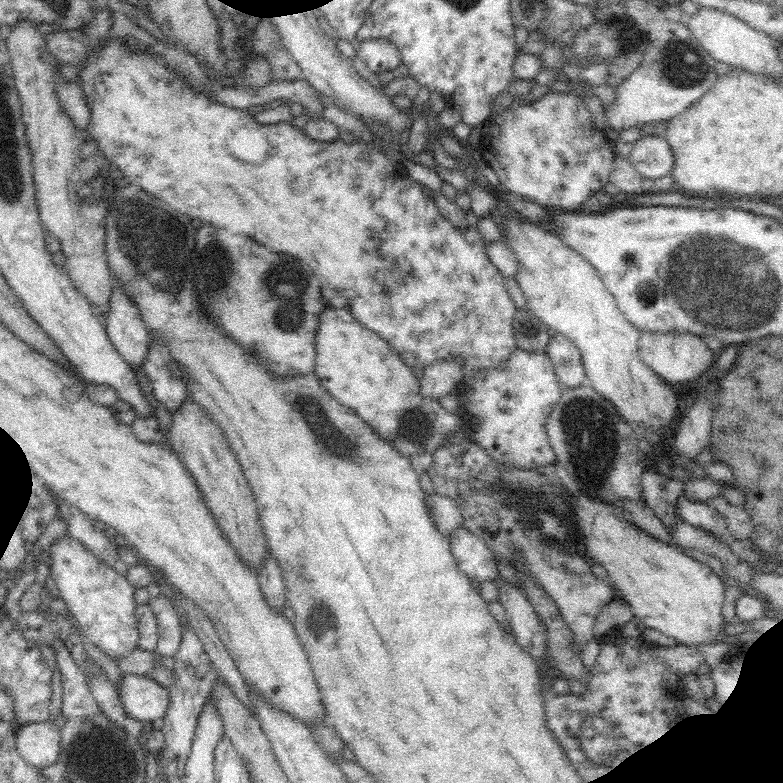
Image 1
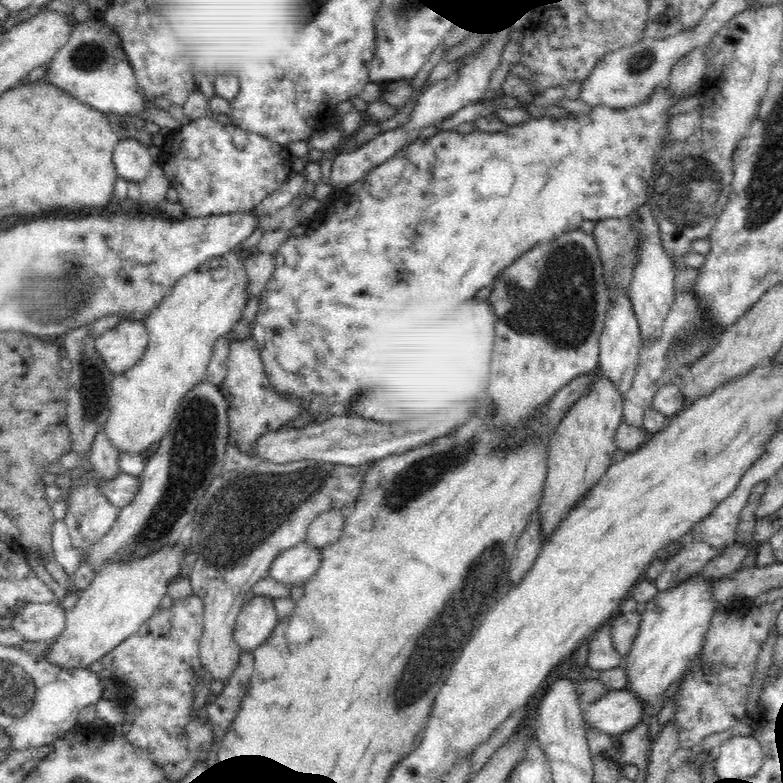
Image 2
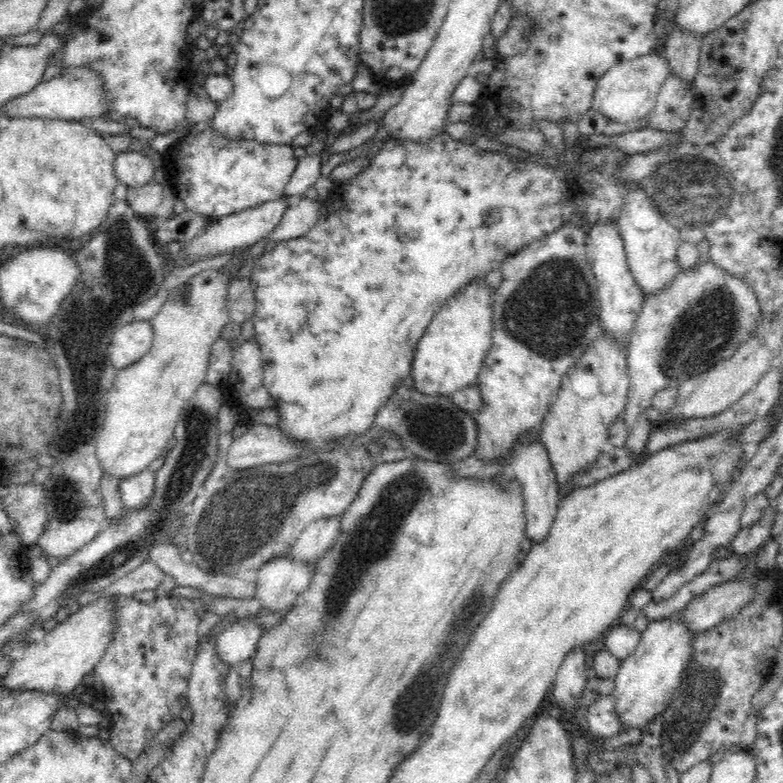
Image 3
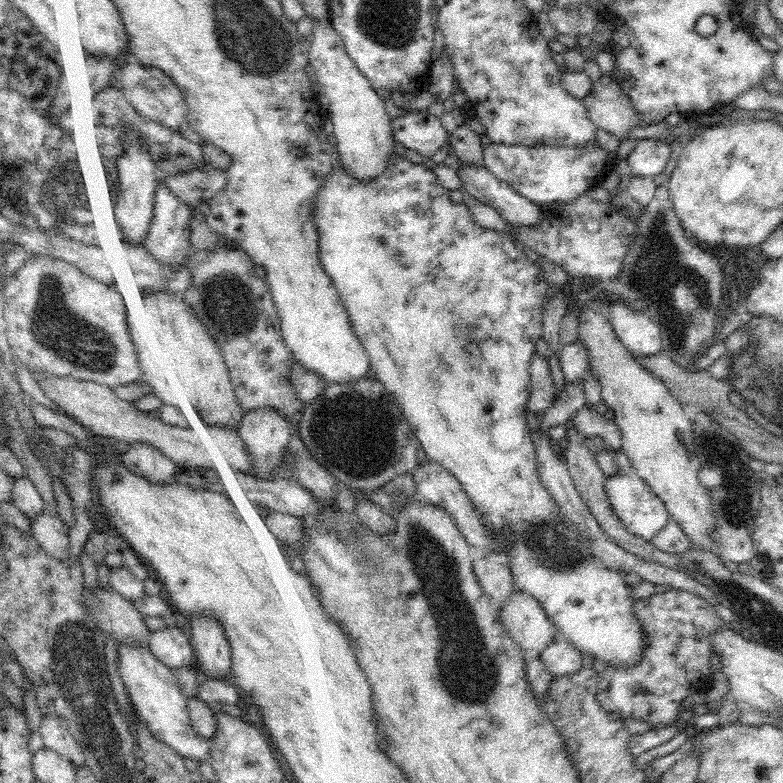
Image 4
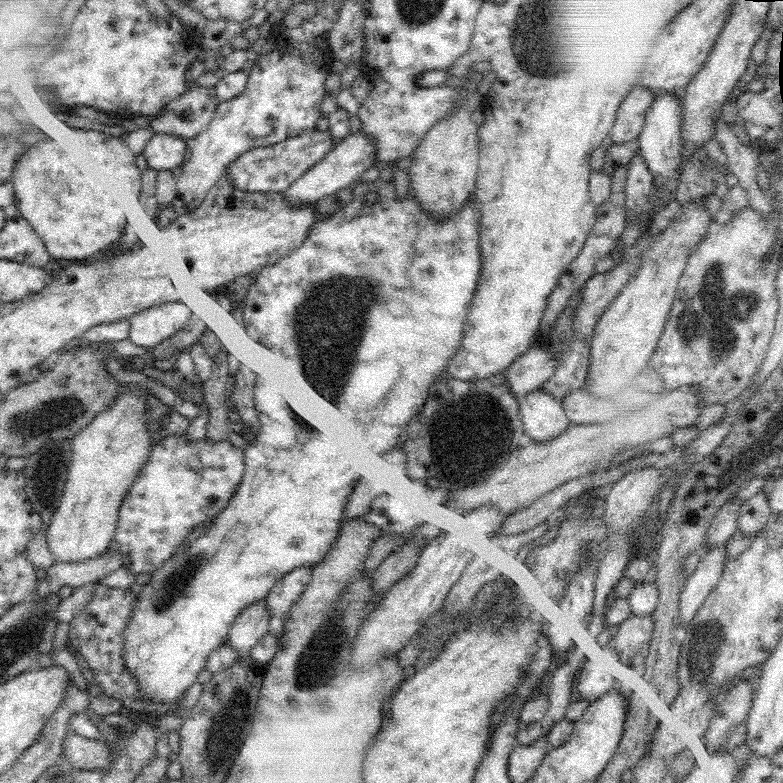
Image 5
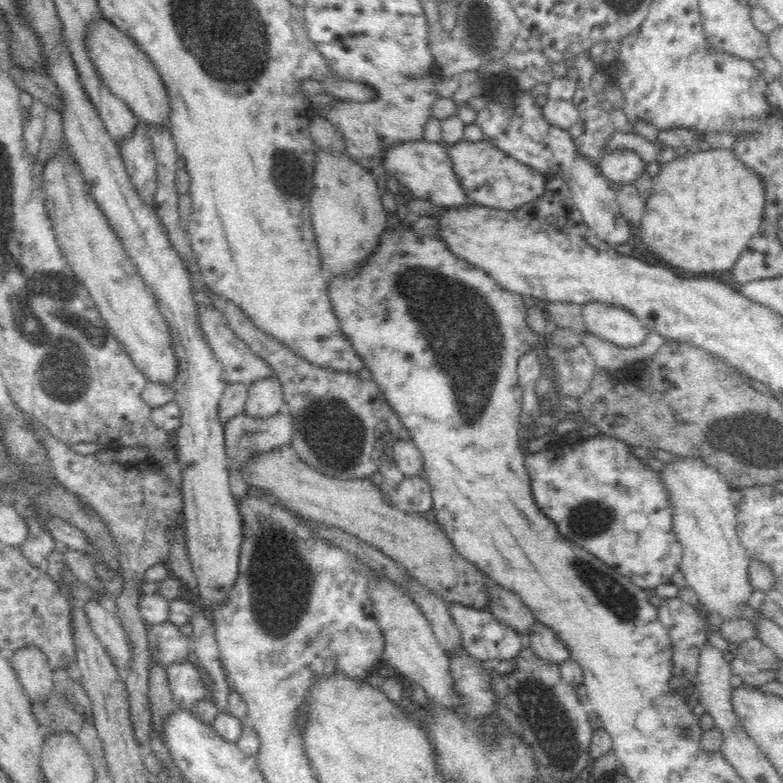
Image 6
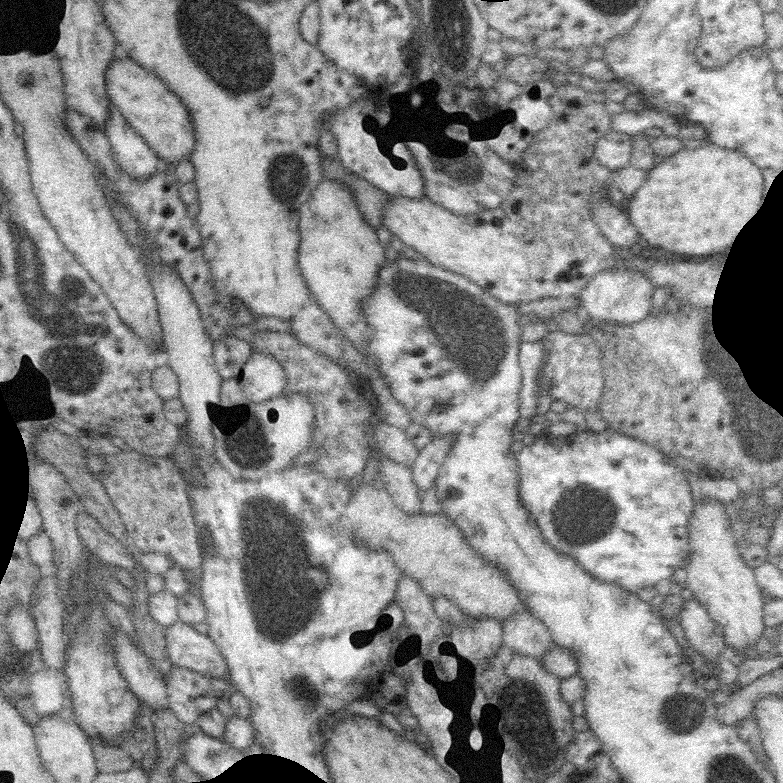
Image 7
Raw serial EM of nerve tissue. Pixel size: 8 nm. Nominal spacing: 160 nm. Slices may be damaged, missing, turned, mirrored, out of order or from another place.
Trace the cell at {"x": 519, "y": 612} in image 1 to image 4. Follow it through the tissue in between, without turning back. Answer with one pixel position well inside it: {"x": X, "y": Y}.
{"x": 564, "y": 661}

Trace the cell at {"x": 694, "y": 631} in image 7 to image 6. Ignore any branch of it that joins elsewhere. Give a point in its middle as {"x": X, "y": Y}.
{"x": 739, "y": 749}

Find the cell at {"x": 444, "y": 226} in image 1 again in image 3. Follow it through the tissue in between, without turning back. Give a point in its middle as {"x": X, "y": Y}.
{"x": 337, "y": 315}

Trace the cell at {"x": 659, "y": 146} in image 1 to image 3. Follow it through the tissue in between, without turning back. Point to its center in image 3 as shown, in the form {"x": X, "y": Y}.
{"x": 134, "y": 169}

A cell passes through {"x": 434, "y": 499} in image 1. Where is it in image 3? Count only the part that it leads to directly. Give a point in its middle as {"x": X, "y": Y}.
{"x": 319, "y": 537}

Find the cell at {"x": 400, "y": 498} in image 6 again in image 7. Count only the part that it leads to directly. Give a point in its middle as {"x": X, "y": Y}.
{"x": 431, "y": 458}

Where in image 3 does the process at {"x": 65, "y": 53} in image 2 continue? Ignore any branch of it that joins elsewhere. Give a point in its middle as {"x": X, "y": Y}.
{"x": 79, "y": 94}

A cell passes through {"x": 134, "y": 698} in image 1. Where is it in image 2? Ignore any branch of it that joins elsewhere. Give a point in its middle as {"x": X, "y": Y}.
{"x": 613, "y": 712}

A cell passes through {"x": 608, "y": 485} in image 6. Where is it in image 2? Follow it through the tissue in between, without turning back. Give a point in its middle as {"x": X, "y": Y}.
{"x": 121, "y": 492}

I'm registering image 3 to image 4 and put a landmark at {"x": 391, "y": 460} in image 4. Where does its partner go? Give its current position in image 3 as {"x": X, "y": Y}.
{"x": 410, "y": 448}

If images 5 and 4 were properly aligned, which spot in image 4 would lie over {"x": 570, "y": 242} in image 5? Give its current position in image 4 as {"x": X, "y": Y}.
{"x": 238, "y": 244}

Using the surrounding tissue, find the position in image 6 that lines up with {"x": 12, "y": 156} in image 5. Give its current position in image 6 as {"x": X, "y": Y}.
{"x": 775, "y": 159}

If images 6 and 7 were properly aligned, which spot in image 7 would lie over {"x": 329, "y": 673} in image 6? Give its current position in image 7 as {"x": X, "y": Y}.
{"x": 327, "y": 681}

